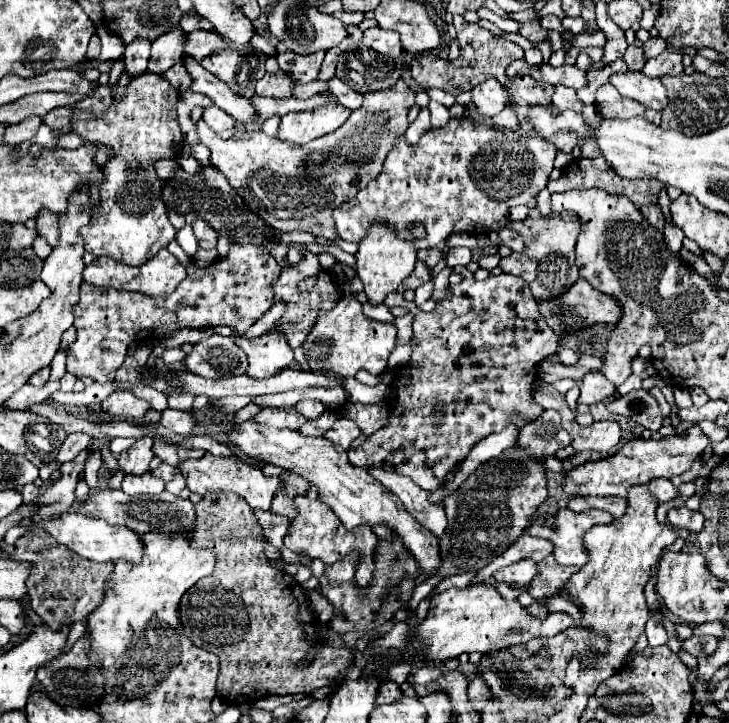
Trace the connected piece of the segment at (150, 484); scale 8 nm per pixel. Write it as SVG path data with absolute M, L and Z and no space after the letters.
M149 472L141 476L125 476L123 490L127 494L159 494L163 490L163 480L157 480Z

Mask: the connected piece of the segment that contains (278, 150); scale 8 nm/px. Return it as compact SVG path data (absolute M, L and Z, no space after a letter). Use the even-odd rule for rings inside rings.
M399 78L393 88L367 92L363 106L353 110L341 128L309 144L285 144L265 132L251 132L251 136L243 140L223 140L215 136L203 120L197 124L197 136L199 142L211 150L209 164L227 178L251 212L261 216L267 224L271 220L303 220L307 232L337 238L331 214L333 208L353 198L381 174L387 152L409 126L407 112L413 104L415 92ZM321 174L337 174L337 198L331 190L321 186Z

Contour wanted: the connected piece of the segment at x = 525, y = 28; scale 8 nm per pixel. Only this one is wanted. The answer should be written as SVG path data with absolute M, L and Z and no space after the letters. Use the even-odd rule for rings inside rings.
M527 8L523 12L509 14L509 18L519 22L519 34L525 36L531 42L541 42L541 40L545 40L549 36L549 30L545 30L539 24L539 12L535 8Z

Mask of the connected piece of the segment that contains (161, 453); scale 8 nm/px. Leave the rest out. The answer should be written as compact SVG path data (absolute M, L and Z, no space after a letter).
M157 438L153 442L153 452L155 452L155 456L159 456L163 462L167 462L171 466L177 466L181 462L181 458L179 458L179 454L175 450L175 444L171 444L171 442L165 442L165 440Z

